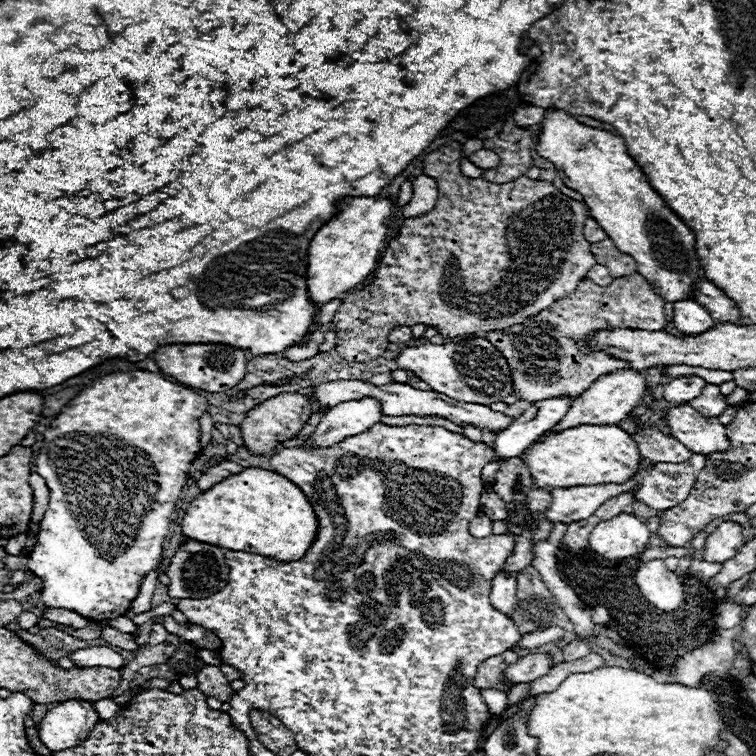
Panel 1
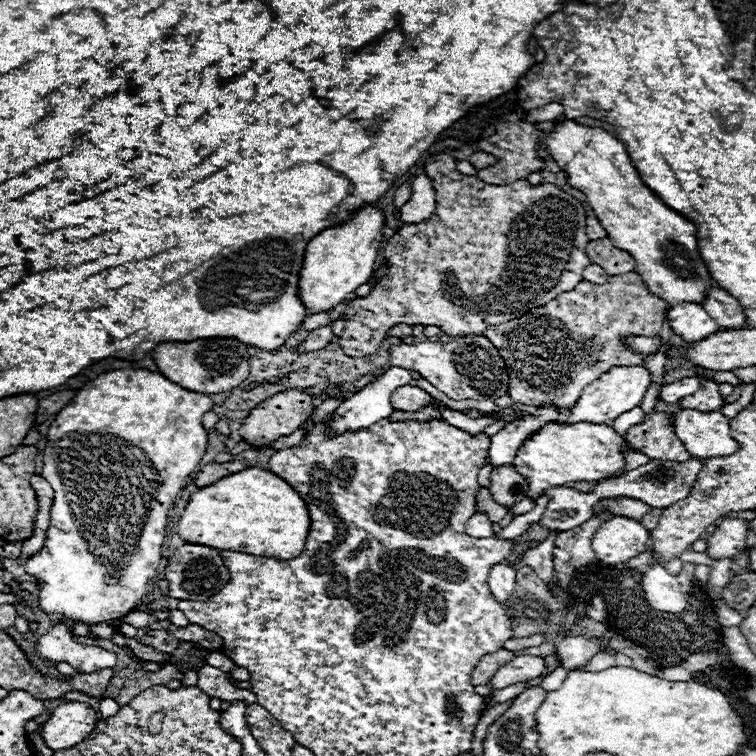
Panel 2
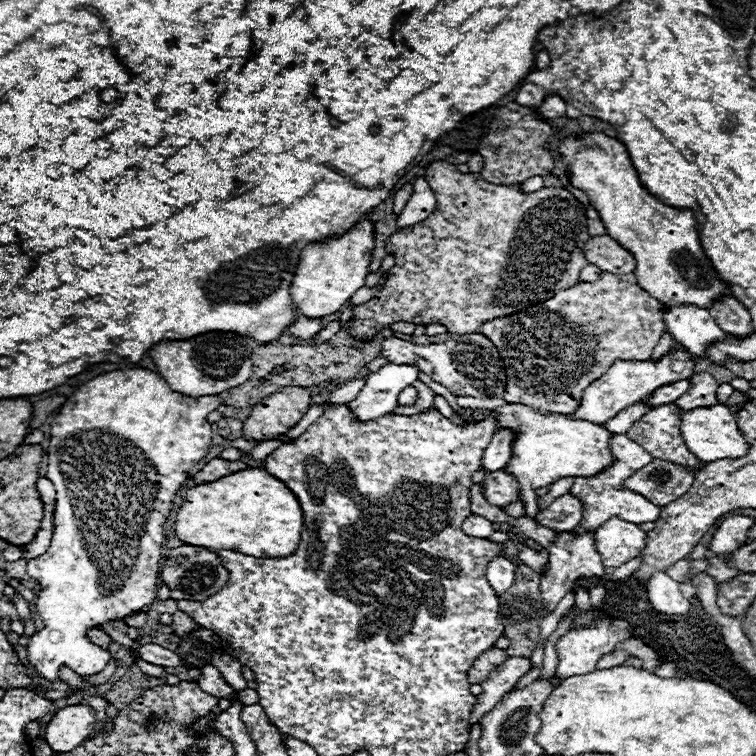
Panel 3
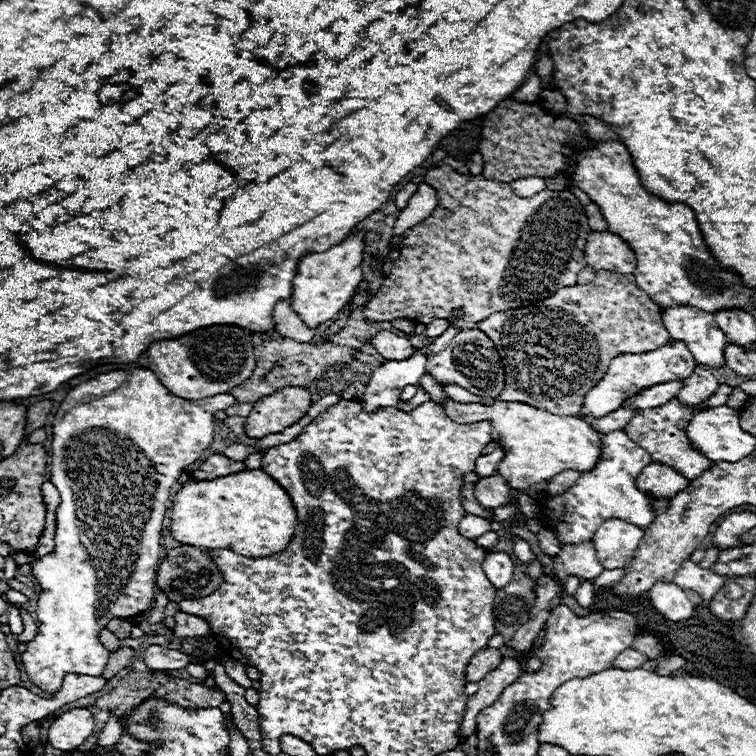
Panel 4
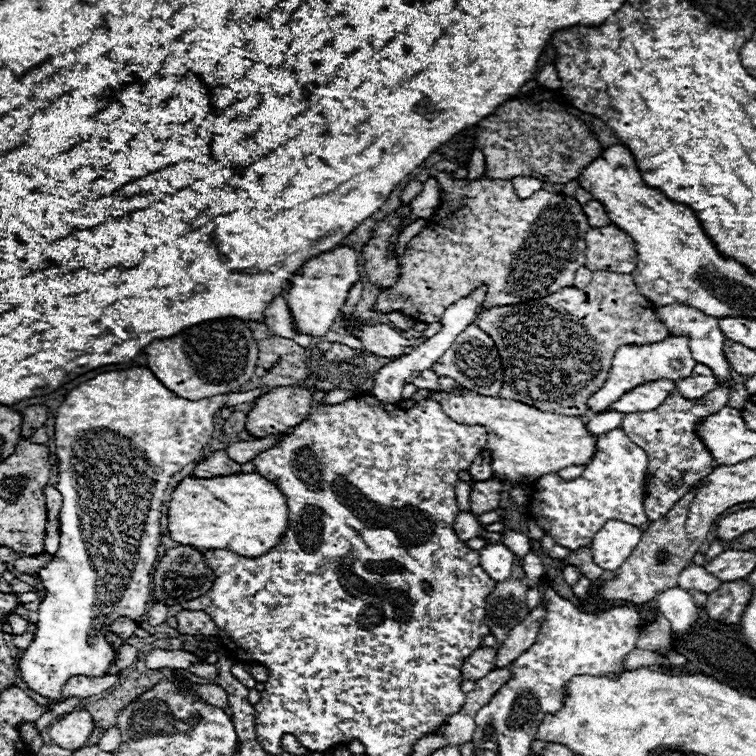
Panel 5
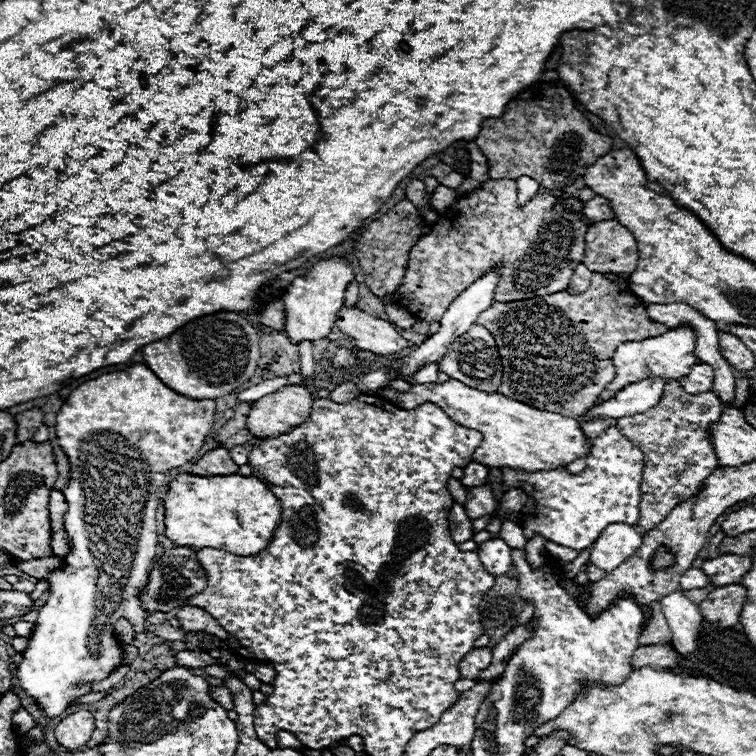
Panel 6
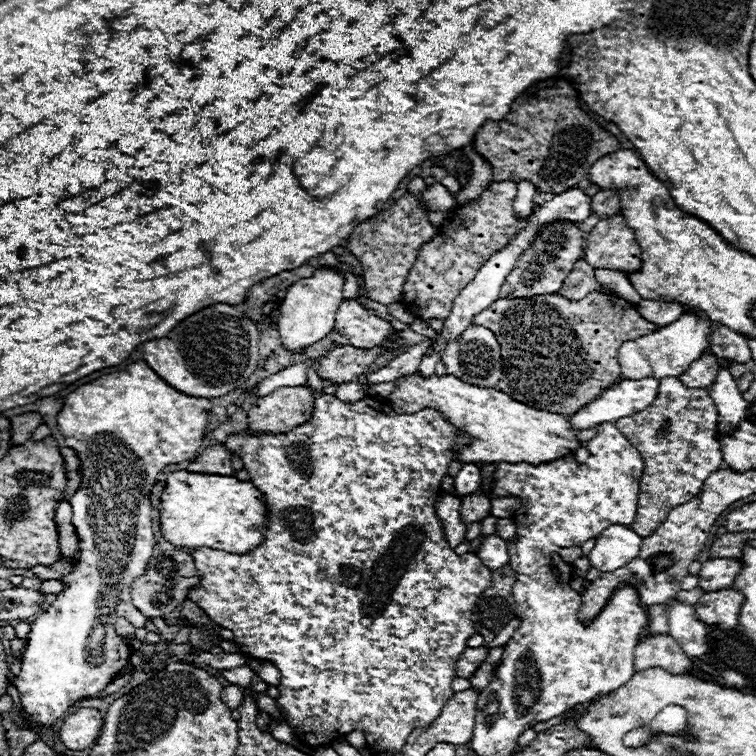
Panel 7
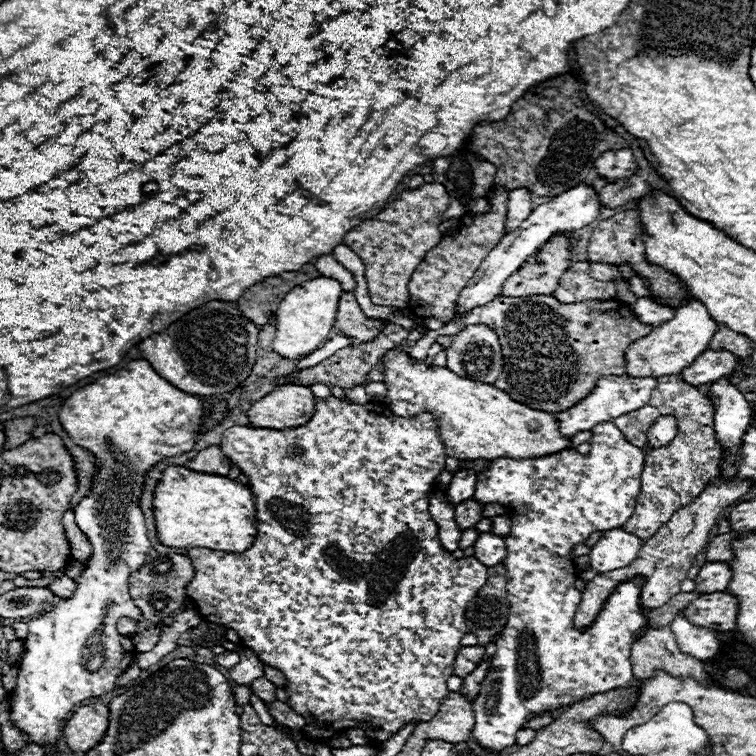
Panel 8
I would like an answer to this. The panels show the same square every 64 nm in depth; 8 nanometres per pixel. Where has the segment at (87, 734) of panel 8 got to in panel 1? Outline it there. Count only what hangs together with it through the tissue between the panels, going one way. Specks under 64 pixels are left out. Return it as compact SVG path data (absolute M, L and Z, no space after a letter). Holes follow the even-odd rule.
M66 700L42 718L38 724L38 734L50 752L62 752L86 740L98 720L100 718L90 702Z

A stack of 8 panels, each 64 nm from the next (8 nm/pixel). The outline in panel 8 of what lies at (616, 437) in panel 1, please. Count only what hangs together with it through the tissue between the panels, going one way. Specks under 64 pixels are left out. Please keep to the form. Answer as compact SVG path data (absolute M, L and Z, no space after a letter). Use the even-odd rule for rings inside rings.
M390 350L384 356L384 382L388 386L388 396L384 398L384 402L388 404L388 408L396 414L396 416L412 416L412 414L420 414L420 412L432 412L438 420L440 426L440 436L444 440L446 446L446 454L458 460L476 460L476 458L484 458L484 460L496 460L496 458L536 458L536 456L550 456L556 454L564 448L570 448L570 438L560 434L560 422L554 414L550 412L542 412L542 410L532 410L516 400L512 400L506 392L490 386L490 384L480 384L480 382L472 382L472 380L464 380L460 376L456 376L454 372L450 372L448 368L428 368L424 362L412 364L406 356L406 352L402 350ZM402 388L410 388L416 392L416 396L412 400L400 400L398 392Z

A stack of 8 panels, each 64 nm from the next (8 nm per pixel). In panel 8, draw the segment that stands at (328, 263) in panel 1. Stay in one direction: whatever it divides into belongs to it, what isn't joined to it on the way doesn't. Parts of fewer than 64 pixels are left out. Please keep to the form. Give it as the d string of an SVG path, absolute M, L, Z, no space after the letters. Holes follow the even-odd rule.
M328 276L306 280L294 286L280 302L276 312L276 340L272 344L274 350L284 358L296 358L300 354L316 350L316 346L328 338L328 332L334 326L340 296L342 296L340 282Z

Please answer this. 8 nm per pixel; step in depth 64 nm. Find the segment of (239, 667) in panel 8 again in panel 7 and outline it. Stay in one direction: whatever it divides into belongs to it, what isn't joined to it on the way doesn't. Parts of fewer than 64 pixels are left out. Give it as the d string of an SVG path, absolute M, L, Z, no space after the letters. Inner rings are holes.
M244 664L244 666L236 668L236 670L218 670L218 674L220 674L224 680L228 680L230 684L240 684L240 686L244 686L244 688L250 688L250 680L256 676L254 670L252 670L248 664Z

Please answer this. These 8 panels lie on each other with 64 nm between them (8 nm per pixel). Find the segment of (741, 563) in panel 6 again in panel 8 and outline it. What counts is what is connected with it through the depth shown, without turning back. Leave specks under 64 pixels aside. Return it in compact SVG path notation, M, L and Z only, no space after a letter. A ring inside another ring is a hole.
M706 562L700 568L694 582L700 594L712 594L712 592L726 590L730 578L732 578L730 562Z

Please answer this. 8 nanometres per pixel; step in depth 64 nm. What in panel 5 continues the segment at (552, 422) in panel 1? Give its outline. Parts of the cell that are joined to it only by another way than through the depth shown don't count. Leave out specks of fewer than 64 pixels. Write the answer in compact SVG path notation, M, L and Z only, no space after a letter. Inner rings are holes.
M482 452L476 462L472 462L472 468L468 470L474 478L474 482L480 482L480 480L488 480L494 476L494 470L492 470L492 454L490 452Z

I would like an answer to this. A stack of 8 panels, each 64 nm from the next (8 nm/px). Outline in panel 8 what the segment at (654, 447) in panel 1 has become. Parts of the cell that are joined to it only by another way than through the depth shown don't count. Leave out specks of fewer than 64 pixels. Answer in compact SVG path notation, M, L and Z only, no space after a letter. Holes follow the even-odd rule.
M660 376L658 386L654 388L652 398L644 408L614 420L624 438L630 444L642 448L646 456L636 510L632 518L622 526L626 532L632 532L642 540L648 540L658 532L662 524L670 520L670 516L678 508L696 500L704 490L704 486L718 476L722 462L722 448L714 438L714 414L714 406L706 393L686 384L680 376ZM658 416L674 416L678 422L678 434L670 444L650 448L648 430Z

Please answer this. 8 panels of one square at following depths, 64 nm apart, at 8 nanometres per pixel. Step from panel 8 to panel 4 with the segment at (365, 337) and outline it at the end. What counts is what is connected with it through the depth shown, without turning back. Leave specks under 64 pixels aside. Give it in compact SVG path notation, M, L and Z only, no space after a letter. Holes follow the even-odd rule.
M380 330L372 338L372 348L386 360L408 360L408 356L418 352L406 338L400 338L386 330Z

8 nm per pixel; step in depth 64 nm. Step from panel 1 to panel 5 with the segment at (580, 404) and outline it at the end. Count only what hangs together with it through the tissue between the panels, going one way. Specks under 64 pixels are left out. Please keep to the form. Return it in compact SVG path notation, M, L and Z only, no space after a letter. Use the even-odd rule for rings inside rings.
M668 336L664 342L658 342L658 344L620 348L612 358L612 372L608 374L608 380L604 382L604 386L598 392L594 392L588 398L588 408L596 414L602 414L616 400L620 400L620 396L624 396L624 392L630 392L632 388L646 384L646 382L654 382L654 380L668 378L668 380L676 382L676 380L688 378L692 374L694 366L696 366L696 360L690 354L688 336Z

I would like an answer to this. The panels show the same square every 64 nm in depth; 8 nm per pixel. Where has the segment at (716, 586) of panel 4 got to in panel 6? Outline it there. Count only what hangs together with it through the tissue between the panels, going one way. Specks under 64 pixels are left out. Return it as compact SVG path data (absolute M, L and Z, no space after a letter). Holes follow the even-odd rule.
M686 570L686 574L680 577L681 590L692 588L710 588L710 580L702 570Z

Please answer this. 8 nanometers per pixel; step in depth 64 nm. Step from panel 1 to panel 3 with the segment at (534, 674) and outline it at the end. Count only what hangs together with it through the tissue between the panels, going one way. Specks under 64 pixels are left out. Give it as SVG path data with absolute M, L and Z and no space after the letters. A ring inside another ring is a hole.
M512 656L510 660L500 664L500 668L496 668L496 672L492 672L492 676L488 676L488 680L484 680L484 684L482 684L484 692L478 696L478 702L472 710L472 716L470 716L472 724L478 722L486 712L490 712L502 700L502 696L526 672L530 672L530 668L532 668L530 658L522 658L522 656Z

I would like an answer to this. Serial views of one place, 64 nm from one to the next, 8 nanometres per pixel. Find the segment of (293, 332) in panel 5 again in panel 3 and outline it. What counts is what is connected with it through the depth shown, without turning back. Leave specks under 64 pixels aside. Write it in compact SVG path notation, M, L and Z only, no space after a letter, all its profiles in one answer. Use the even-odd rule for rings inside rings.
M298 316L298 320L292 324L292 326L288 326L288 332L292 334L292 336L296 336L296 338L304 338L304 340L308 340L308 338L312 338L316 332L320 332L322 330L322 318L306 318L306 316Z

